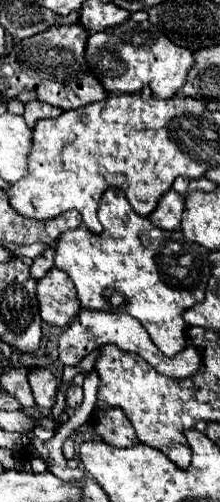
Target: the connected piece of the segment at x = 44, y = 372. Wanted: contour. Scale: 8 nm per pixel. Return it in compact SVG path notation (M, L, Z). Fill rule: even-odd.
M36 367L28 373L28 381L34 393L36 405L52 409L56 403L56 391L58 391L56 377L46 367Z

